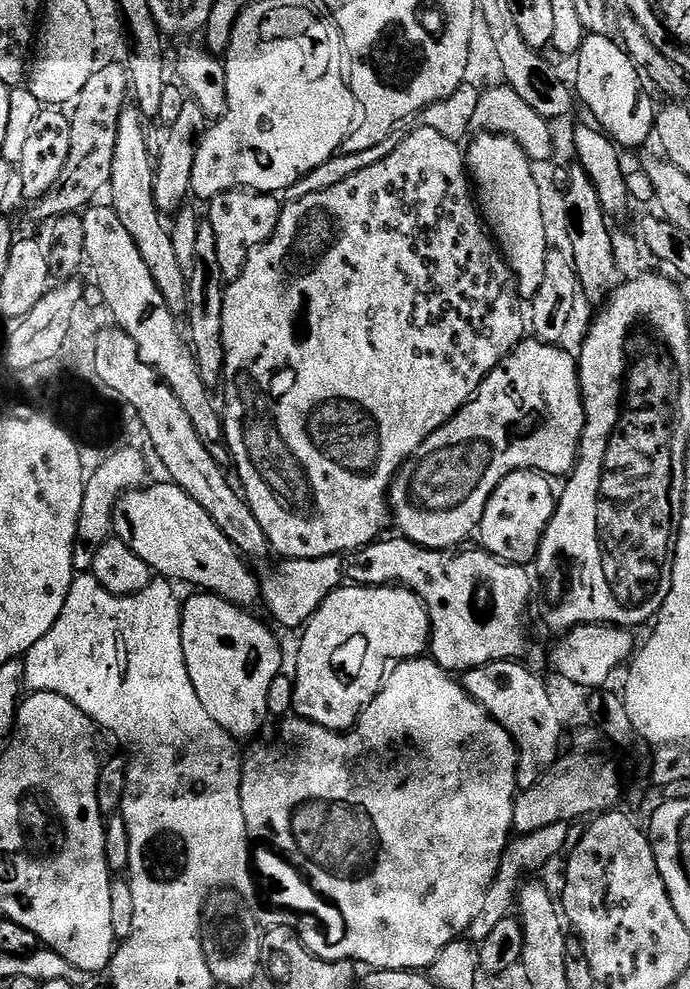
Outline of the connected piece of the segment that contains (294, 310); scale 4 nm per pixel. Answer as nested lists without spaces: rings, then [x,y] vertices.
[[[419,126],[413,128],[413,132],[400,145],[397,143],[392,152],[386,154],[386,158],[382,158],[382,162],[374,162],[374,166],[366,166],[366,170],[358,170],[358,174],[350,174],[350,178],[338,182],[338,186],[330,186],[330,190],[318,190],[318,194],[306,194],[306,198],[298,198],[298,202],[293,204],[285,203],[281,207],[278,226],[274,230],[274,234],[261,248],[254,249],[240,277],[231,281],[224,289],[224,309],[222,310],[222,342],[225,346],[225,364],[222,379],[222,391],[224,390],[224,406],[222,404],[224,444],[230,453],[231,463],[233,465],[236,463],[236,472],[240,475],[241,482],[244,483],[242,495],[248,501],[250,510],[254,510],[254,518],[258,518],[258,526],[267,529],[270,524],[268,521],[269,488],[276,495],[277,502],[304,527],[304,544],[284,544],[280,548],[281,557],[289,560],[313,560],[323,556],[351,554],[359,552],[366,545],[374,544],[381,539],[383,532],[380,531],[387,524],[390,524],[388,489],[391,488],[392,480],[398,475],[402,465],[416,453],[418,446],[422,446],[422,442],[426,442],[426,438],[430,438],[430,434],[437,432],[447,420],[452,419],[480,391],[482,381],[513,352],[516,345],[521,343],[526,336],[526,333],[524,333],[524,328],[526,332],[526,316],[525,313],[524,316],[520,313],[519,302],[521,303],[521,301],[518,299],[516,282],[511,268],[504,261],[504,257],[500,255],[499,247],[496,241],[492,239],[480,215],[474,188],[470,183],[466,167],[465,149],[457,141],[442,138],[442,134],[438,134],[438,130],[430,130]]]

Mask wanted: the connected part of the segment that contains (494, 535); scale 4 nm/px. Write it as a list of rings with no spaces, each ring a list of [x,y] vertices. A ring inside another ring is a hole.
[[[521,470],[512,472],[494,490],[480,519],[478,537],[489,555],[506,564],[528,566],[535,561],[541,544],[545,543],[548,524],[556,513],[557,493],[552,493],[553,481],[542,472]]]

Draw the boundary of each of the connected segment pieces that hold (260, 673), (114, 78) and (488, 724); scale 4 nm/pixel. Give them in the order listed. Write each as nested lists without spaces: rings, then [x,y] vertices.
[[[196,595],[200,596],[183,601],[180,613],[188,673],[210,718],[233,739],[243,742],[256,737],[268,720],[270,692],[280,664],[280,644],[262,621],[251,616],[251,611],[220,596]]]
[[[123,63],[97,67],[90,82],[82,86],[82,94],[74,102],[70,112],[70,154],[65,169],[52,189],[35,201],[32,216],[36,220],[52,220],[55,216],[68,218],[71,212],[83,213],[93,203],[100,191],[112,183],[114,170],[114,146],[118,142],[118,120],[130,100],[128,69]]]
[[[417,658],[415,660],[405,660],[397,663],[387,673],[384,687],[380,689],[380,693],[368,703],[364,713],[360,715],[360,723],[347,732],[331,732],[329,728],[323,728],[309,720],[299,718],[291,719],[281,726],[280,733],[277,734],[276,741],[273,744],[268,744],[265,748],[258,749],[249,760],[247,757],[243,761],[240,774],[240,797],[242,798],[242,814],[246,818],[249,837],[253,841],[260,840],[265,845],[270,843],[271,840],[276,840],[276,844],[280,844],[280,848],[284,848],[284,852],[288,852],[288,856],[292,856],[292,860],[296,860],[296,864],[304,864],[304,868],[308,868],[308,872],[312,872],[312,880],[316,880],[316,884],[320,884],[320,888],[324,888],[324,892],[328,892],[328,896],[334,897],[340,903],[340,908],[344,908],[344,916],[348,916],[348,929],[350,929],[348,932],[348,940],[339,940],[339,942],[337,940],[323,940],[322,936],[316,936],[316,932],[307,932],[302,937],[304,944],[319,960],[351,960],[357,965],[363,966],[363,964],[369,964],[369,969],[383,970],[386,972],[411,972],[413,970],[431,969],[432,963],[438,958],[438,954],[442,954],[442,950],[446,950],[446,946],[450,946],[456,940],[461,939],[471,929],[474,920],[478,918],[478,914],[484,905],[486,894],[496,878],[496,871],[500,869],[500,860],[504,857],[504,852],[510,843],[510,837],[513,835],[515,804],[518,796],[516,786],[518,753],[516,751],[516,743],[512,741],[512,735],[473,696],[469,696],[466,689],[464,689],[463,683],[459,679],[449,675],[449,673],[445,672],[431,658]]]

